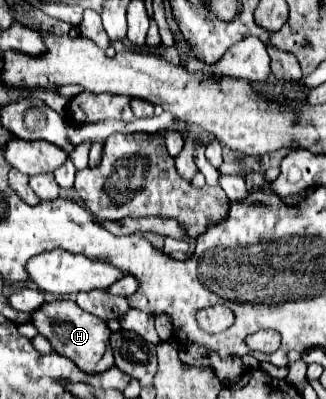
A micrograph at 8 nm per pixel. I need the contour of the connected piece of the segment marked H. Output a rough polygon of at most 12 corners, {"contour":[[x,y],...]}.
{"contour":[[74,301],[44,303],[32,325],[84,373],[114,365],[110,329]]}

